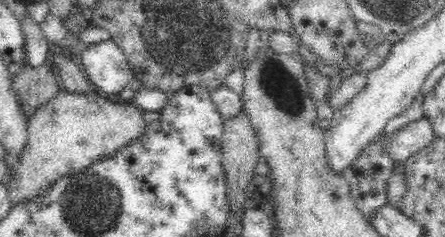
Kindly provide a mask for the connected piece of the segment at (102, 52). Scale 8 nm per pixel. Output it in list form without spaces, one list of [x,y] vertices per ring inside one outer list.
[[[113,39],[86,47],[81,56],[82,70],[97,93],[120,93],[133,79],[125,53]]]

